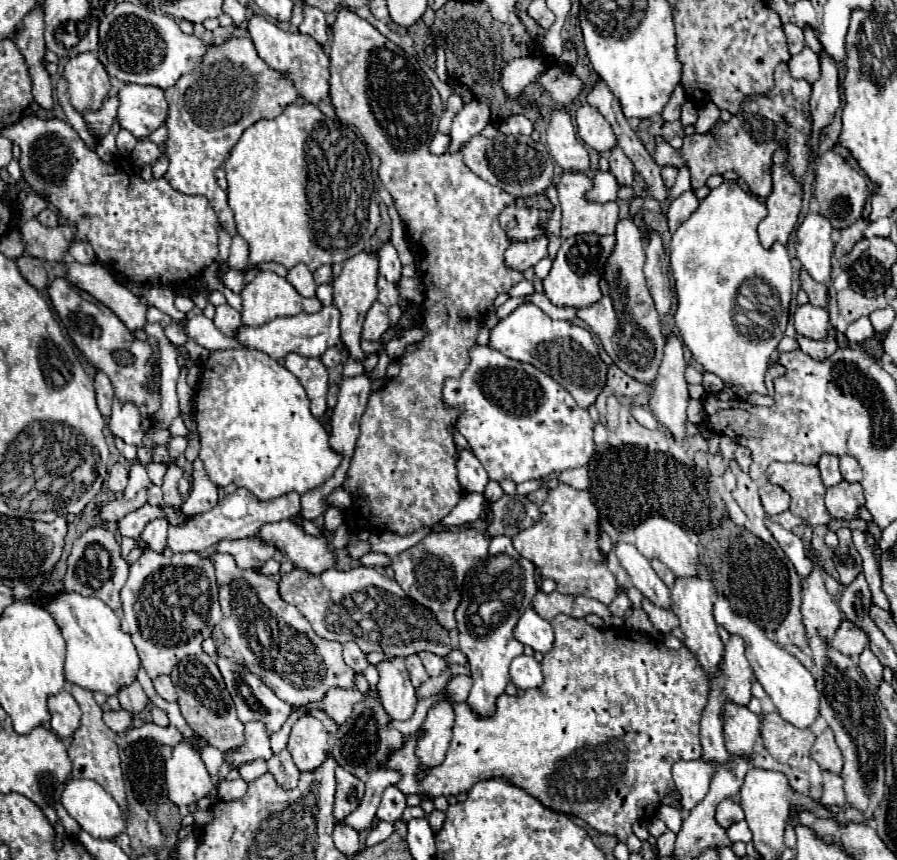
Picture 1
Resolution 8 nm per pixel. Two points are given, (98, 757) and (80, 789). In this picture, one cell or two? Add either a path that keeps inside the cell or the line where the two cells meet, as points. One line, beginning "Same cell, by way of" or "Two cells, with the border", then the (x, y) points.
Two cells, with the border (72, 779), (94, 780), (113, 796), (121, 810), (125, 813)

